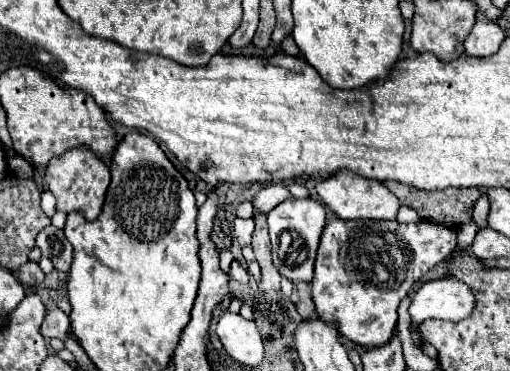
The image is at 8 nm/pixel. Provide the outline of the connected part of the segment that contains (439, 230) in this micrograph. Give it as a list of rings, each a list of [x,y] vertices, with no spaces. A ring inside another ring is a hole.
[[[340,220],[326,224],[316,270],[312,280],[312,298],[318,316],[336,322],[342,336],[358,346],[384,346],[398,320],[398,304],[406,298],[414,282],[430,268],[442,264],[456,248],[456,230],[420,220],[402,224],[398,220]]]

